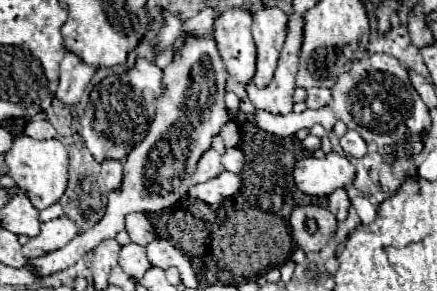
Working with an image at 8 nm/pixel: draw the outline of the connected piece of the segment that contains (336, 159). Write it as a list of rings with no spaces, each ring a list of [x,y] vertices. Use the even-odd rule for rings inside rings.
[[[337,152],[325,154],[325,158],[301,158],[293,168],[295,184],[309,196],[329,196],[333,190],[351,184],[355,178],[355,166]]]

